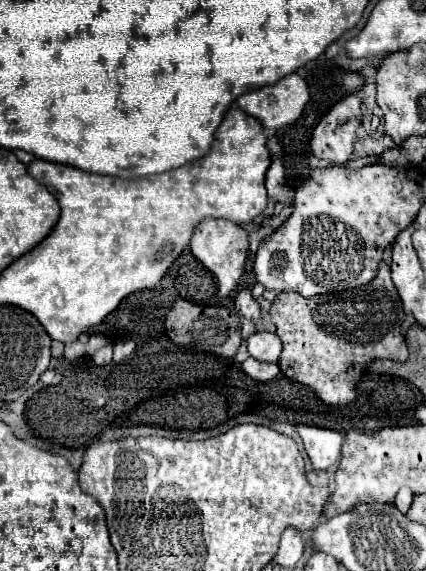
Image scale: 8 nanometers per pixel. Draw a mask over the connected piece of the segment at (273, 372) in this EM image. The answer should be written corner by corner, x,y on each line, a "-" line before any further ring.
248,357
244,363
242,363
242,371
256,379
256,381
272,381
278,377
280,373
280,367
276,363
266,363
266,361
258,361
254,357

